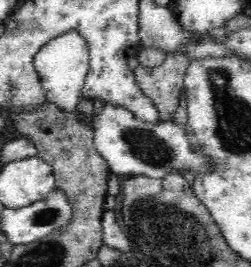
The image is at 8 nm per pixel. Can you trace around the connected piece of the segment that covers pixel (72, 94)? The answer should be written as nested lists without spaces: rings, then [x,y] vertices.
[[[71,29],[47,42],[34,56],[34,67],[38,72],[46,100],[63,111],[76,112],[76,107],[82,98],[84,81],[90,70],[88,46],[80,31]]]

